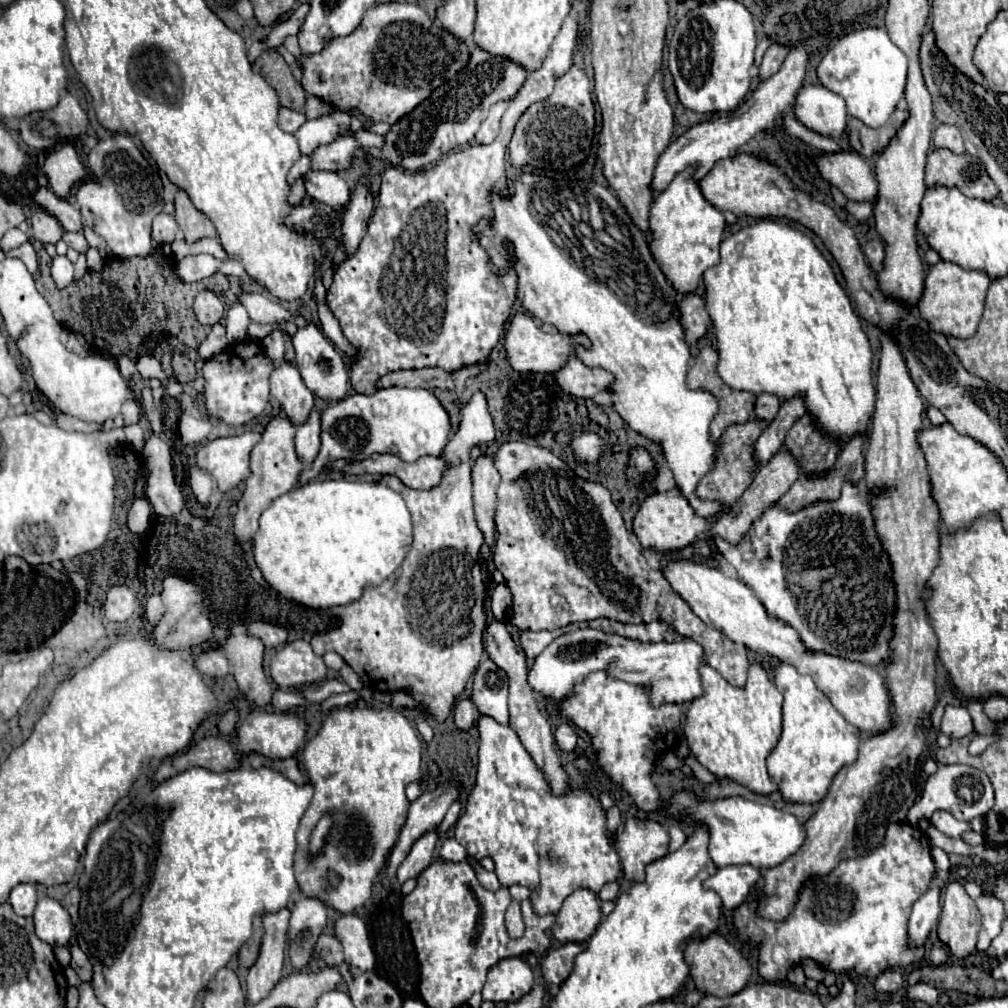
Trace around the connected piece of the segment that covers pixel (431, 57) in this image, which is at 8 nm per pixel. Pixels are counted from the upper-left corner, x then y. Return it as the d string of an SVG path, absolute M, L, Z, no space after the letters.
M383 3L365 11L359 27L345 35L331 39L323 51L313 55L301 55L301 79L299 83L309 95L317 95L321 101L333 105L335 109L349 113L357 109L371 121L393 123L399 121L409 109L415 109L437 85L461 71L469 61L469 51L465 43L457 41L451 33L441 29L421 7L403 3Z

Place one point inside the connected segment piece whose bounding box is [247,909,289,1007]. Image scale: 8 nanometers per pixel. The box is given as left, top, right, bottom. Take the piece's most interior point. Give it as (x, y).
(265, 974)

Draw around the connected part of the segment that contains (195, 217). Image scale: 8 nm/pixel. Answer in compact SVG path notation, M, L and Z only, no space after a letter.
M181 189L175 193L175 219L181 231L185 233L187 243L195 243L203 237L217 235L213 221L207 215L203 215L199 209L195 209L189 195Z

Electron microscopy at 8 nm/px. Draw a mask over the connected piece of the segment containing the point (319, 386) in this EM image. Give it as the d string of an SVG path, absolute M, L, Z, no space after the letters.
M309 321L305 327L299 327L295 335L291 335L291 343L295 347L295 363L299 367L299 373L305 381L305 385L321 399L343 399L347 393L347 383L349 383L349 371L339 355L339 351L333 347L333 343L323 335L323 331Z

